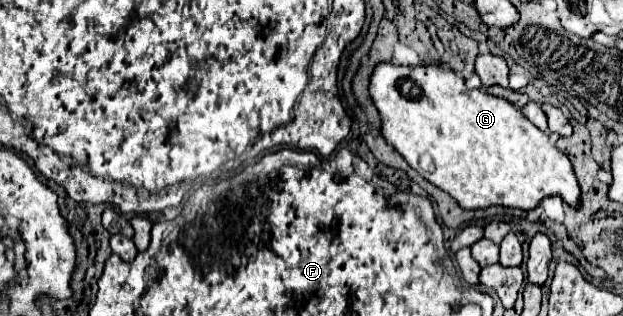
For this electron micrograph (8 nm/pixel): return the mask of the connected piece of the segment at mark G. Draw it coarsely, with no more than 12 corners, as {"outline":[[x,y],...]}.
{"outline":[[379,63],[385,141],[459,207],[577,207],[567,155],[445,65]]}

